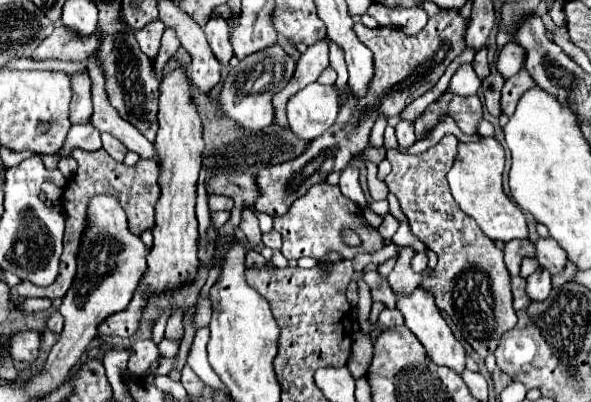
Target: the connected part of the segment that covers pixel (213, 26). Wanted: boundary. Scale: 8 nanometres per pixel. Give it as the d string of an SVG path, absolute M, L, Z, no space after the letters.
M215 16L215 18L207 20L203 30L205 30L205 36L209 40L209 46L211 46L213 54L215 54L215 58L221 64L229 64L229 60L233 56L233 48L231 48L231 42L229 42L227 22L221 16Z

